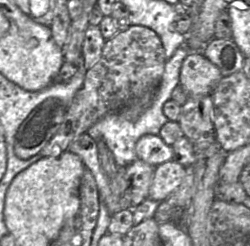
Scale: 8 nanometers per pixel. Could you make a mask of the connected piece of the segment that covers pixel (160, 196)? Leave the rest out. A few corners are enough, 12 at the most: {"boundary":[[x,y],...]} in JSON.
{"boundary":[[170,160],[155,168],[148,198],[166,200],[187,169]]}

